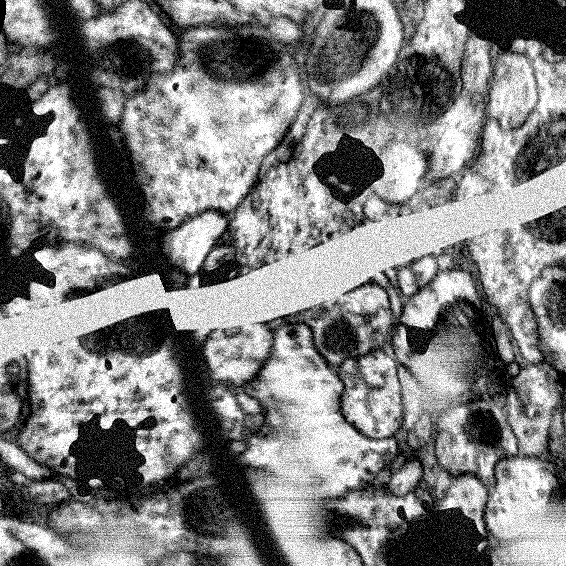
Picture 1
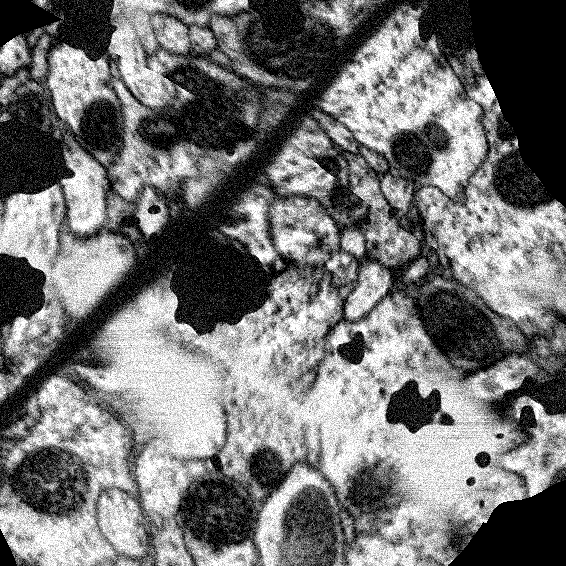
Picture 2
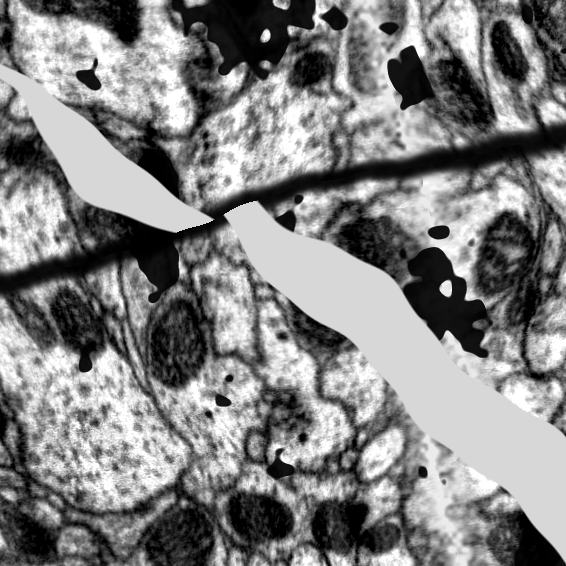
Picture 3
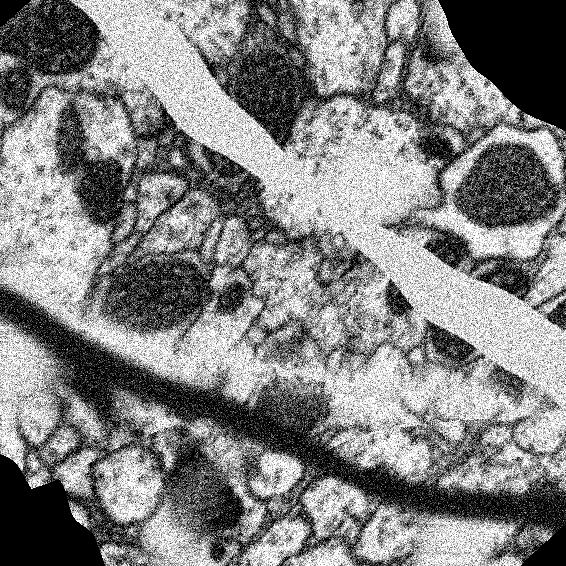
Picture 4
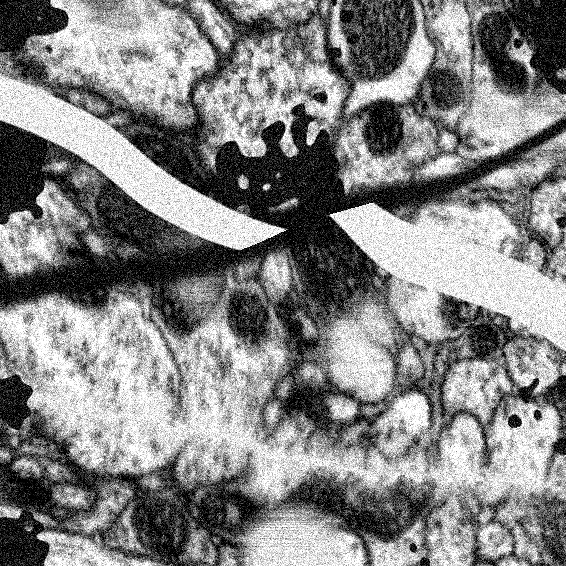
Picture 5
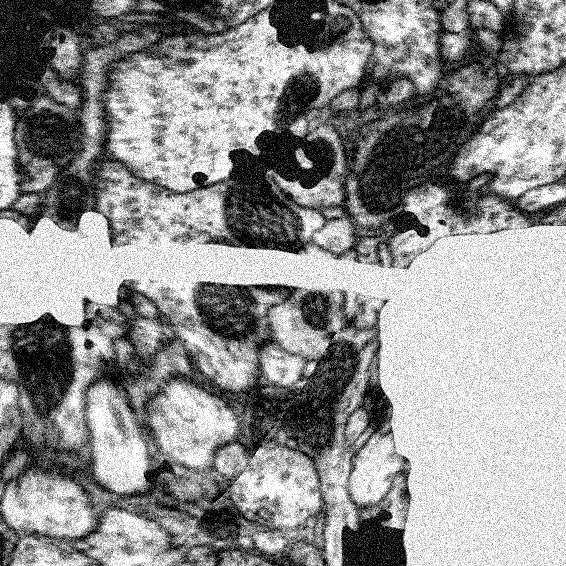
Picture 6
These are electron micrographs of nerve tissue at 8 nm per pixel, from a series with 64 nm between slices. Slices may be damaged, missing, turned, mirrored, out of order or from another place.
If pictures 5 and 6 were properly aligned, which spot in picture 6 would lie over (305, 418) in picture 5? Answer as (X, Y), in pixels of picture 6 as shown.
(139, 323)

